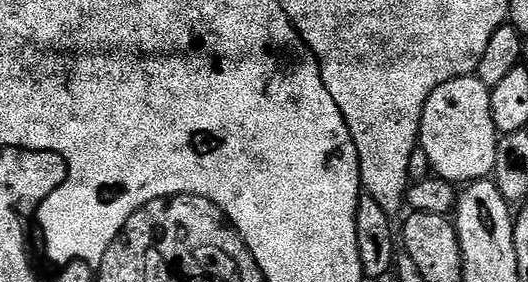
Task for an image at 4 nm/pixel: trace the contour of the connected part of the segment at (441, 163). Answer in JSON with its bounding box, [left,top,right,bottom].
[418,76,500,184]

